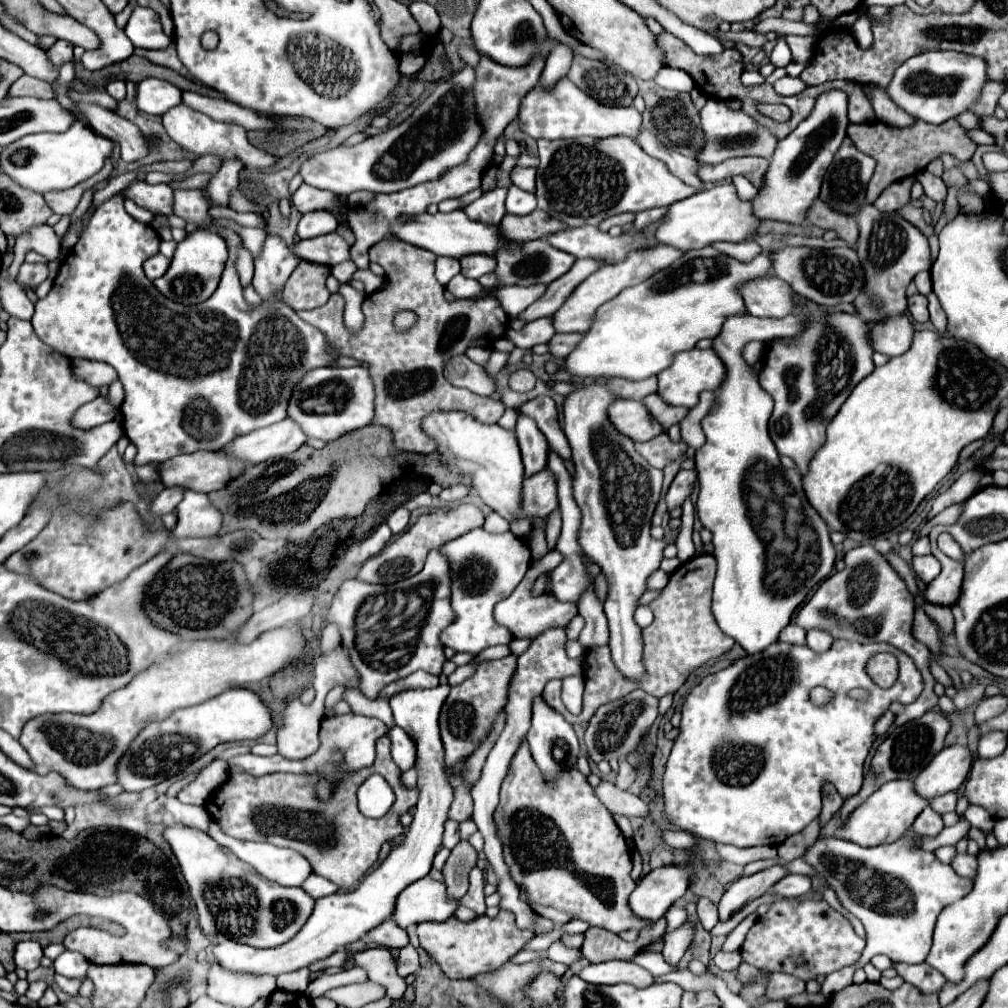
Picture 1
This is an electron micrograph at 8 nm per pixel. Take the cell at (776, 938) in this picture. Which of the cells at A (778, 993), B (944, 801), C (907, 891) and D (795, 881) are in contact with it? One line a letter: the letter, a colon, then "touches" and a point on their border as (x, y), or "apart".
A: touches (787, 973)
B: apart
C: touches (850, 965)
D: touches (795, 897)

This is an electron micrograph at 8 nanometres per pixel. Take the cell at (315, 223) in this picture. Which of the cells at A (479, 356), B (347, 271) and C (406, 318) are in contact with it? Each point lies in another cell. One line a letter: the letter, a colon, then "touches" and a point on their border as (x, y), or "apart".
A: apart
B: apart
C: apart

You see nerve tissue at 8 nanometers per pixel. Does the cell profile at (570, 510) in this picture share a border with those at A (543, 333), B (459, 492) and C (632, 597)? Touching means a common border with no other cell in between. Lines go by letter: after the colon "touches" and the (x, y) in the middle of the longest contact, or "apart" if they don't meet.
A: apart
B: apart
C: touches (580, 515)

